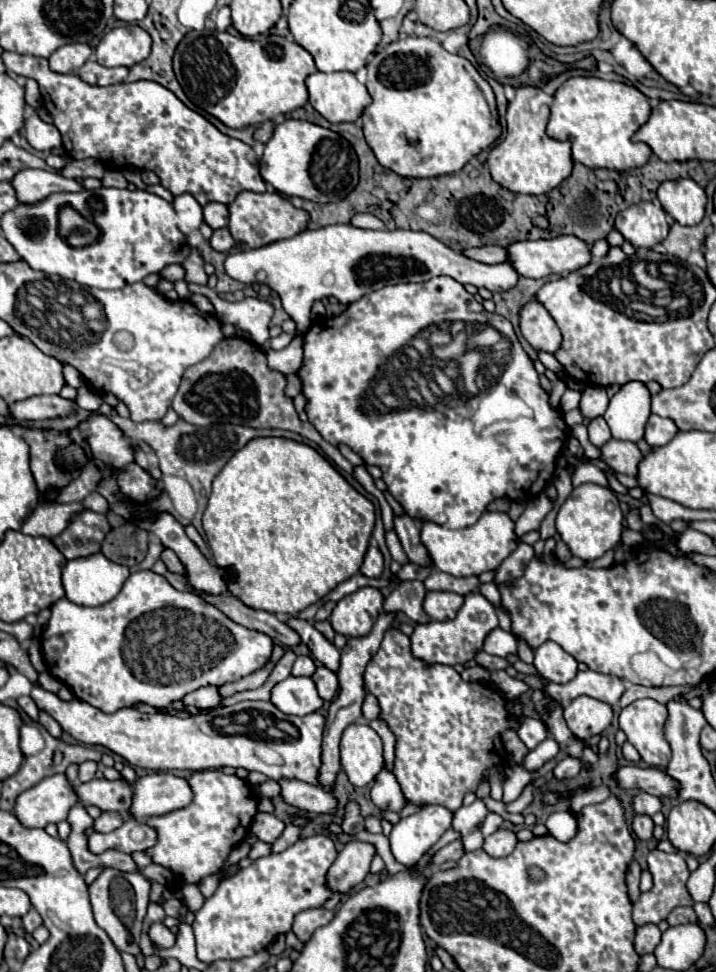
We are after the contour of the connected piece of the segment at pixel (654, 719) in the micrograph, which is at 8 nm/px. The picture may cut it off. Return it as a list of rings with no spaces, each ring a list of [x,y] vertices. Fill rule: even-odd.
[[[639,699],[625,707],[619,715],[619,727],[625,731],[627,741],[639,751],[641,759],[651,767],[665,769],[671,761],[671,747],[665,739],[665,723],[667,723],[667,707],[657,703],[655,699]]]

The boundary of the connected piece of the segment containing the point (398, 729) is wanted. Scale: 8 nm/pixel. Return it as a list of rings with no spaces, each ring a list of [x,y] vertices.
[[[387,629],[379,651],[373,655],[365,671],[367,693],[379,699],[381,719],[387,721],[395,733],[395,767],[393,775],[401,787],[401,793],[407,803],[423,805],[443,805],[451,811],[457,811],[463,805],[467,791],[475,791],[477,785],[487,779],[487,769],[491,765],[503,765],[505,749],[501,743],[501,733],[507,727],[517,729],[519,721],[505,711],[505,699],[491,689],[487,683],[465,683],[461,675],[447,665],[423,667],[419,659],[411,659],[409,637],[399,629]]]

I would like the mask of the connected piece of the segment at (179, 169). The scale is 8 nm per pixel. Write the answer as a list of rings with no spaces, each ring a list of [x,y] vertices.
[[[3,51],[1,59],[13,75],[31,77],[39,83],[43,107],[51,113],[53,125],[57,125],[71,159],[93,157],[115,169],[151,169],[173,195],[189,193],[201,205],[211,201],[229,205],[241,191],[267,191],[259,175],[259,157],[255,151],[247,143],[223,135],[203,115],[185,107],[159,83],[139,81],[91,87],[77,75],[51,71],[47,59],[15,55],[11,51]]]

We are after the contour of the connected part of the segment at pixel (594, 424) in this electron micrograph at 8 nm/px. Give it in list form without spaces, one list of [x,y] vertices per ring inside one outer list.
[[[595,417],[589,421],[587,425],[589,429],[589,441],[595,445],[595,447],[603,447],[607,441],[613,439],[611,435],[611,429],[607,427],[607,421],[603,417]]]

